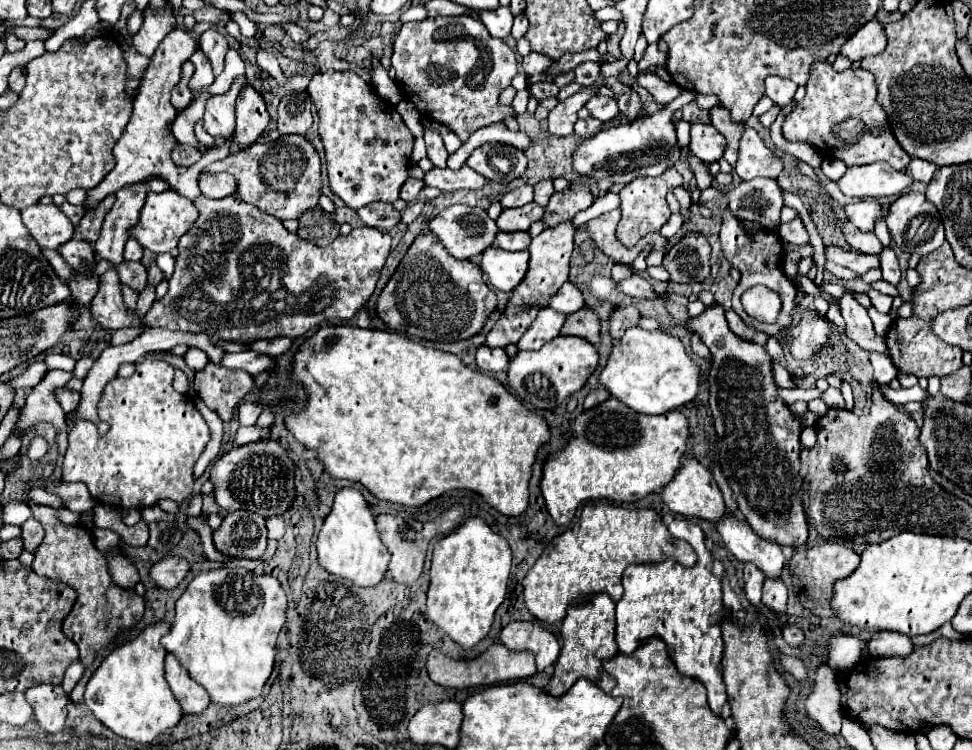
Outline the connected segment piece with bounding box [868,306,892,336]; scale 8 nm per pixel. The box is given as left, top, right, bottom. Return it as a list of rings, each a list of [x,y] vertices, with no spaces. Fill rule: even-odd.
[[[873,306],[868,309],[868,314],[872,320],[876,333],[880,336],[886,336],[892,323],[892,319],[889,314],[882,314]]]

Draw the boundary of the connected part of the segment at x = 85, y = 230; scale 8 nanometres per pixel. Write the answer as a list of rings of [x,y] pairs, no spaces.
[[[96,208],[96,210],[88,212],[88,214],[84,214],[80,224],[76,226],[76,234],[82,240],[88,240],[90,244],[94,244],[98,240],[98,236],[100,236],[104,214],[106,214],[106,208]]]

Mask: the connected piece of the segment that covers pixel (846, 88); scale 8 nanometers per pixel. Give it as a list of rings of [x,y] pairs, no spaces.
[[[816,60],[810,70],[804,100],[798,102],[784,118],[784,138],[790,142],[808,142],[816,146],[824,158],[838,158],[846,166],[862,166],[884,160],[892,168],[904,170],[912,158],[900,148],[876,94],[878,88],[874,74],[862,68],[836,72],[826,60]]]

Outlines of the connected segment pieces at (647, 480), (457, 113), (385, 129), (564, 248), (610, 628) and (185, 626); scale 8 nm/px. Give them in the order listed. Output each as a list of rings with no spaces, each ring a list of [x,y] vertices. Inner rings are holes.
[[[610,398],[600,406],[582,412],[570,430],[570,442],[558,454],[552,454],[544,466],[542,478],[542,496],[546,500],[548,512],[558,526],[568,526],[576,514],[576,508],[584,500],[612,500],[612,502],[636,502],[646,498],[652,492],[664,488],[676,474],[680,458],[688,454],[688,418],[674,410],[662,416],[646,416],[630,410],[620,400]]]
[[[452,16],[452,18],[426,18],[426,20],[422,20],[422,22],[406,22],[406,24],[402,24],[402,28],[400,28],[400,32],[398,32],[398,36],[396,36],[396,40],[394,40],[394,54],[392,54],[392,66],[394,66],[394,70],[396,70],[396,82],[400,84],[400,88],[404,90],[404,96],[410,100],[410,102],[414,102],[414,106],[424,114],[426,110],[428,110],[428,116],[434,120],[434,122],[438,122],[438,124],[442,124],[442,126],[448,126],[462,142],[466,142],[468,138],[470,138],[470,134],[472,132],[476,132],[476,130],[480,130],[480,128],[484,128],[484,126],[490,126],[490,124],[494,124],[494,122],[502,122],[504,118],[516,118],[516,112],[514,112],[514,108],[512,106],[502,106],[500,102],[498,102],[498,96],[500,96],[500,92],[512,82],[512,78],[514,78],[514,74],[518,72],[518,64],[516,64],[516,56],[514,56],[514,52],[512,52],[512,48],[504,42],[504,40],[498,40],[498,38],[492,38],[490,34],[488,34],[488,30],[484,28],[484,24],[478,20],[478,18],[474,18],[474,16]]]
[[[328,70],[328,72],[318,72],[310,80],[308,94],[312,96],[318,116],[320,116],[320,136],[326,148],[326,164],[328,164],[328,174],[330,174],[330,188],[336,196],[340,196],[346,206],[352,210],[358,210],[366,204],[372,202],[396,202],[400,194],[400,186],[408,180],[408,164],[410,164],[410,154],[412,154],[412,144],[414,136],[404,124],[402,116],[396,112],[396,106],[388,106],[386,102],[380,100],[376,90],[362,80],[356,72],[352,70]]]
[[[568,220],[568,222],[562,222],[554,228],[544,228],[544,232],[532,240],[528,278],[524,278],[524,282],[512,292],[512,298],[508,302],[504,316],[496,322],[492,332],[488,332],[488,336],[486,336],[486,346],[504,348],[510,342],[518,342],[522,338],[522,334],[528,330],[528,326],[534,322],[536,314],[548,306],[550,298],[568,280],[570,256],[574,250],[574,234],[576,234],[576,228],[574,228],[572,220]]]
[[[596,594],[584,604],[568,606],[568,614],[562,622],[562,652],[554,666],[554,676],[550,680],[548,692],[552,696],[566,694],[578,678],[598,680],[602,672],[602,660],[610,660],[618,654],[618,644],[614,640],[614,608],[616,604],[608,594]]]
[[[218,568],[200,572],[176,602],[176,620],[170,634],[162,638],[164,648],[172,652],[188,670],[192,680],[204,686],[210,700],[216,704],[242,704],[260,696],[266,680],[272,674],[276,660],[276,640],[286,624],[286,594],[274,576],[256,576],[246,568]]]

